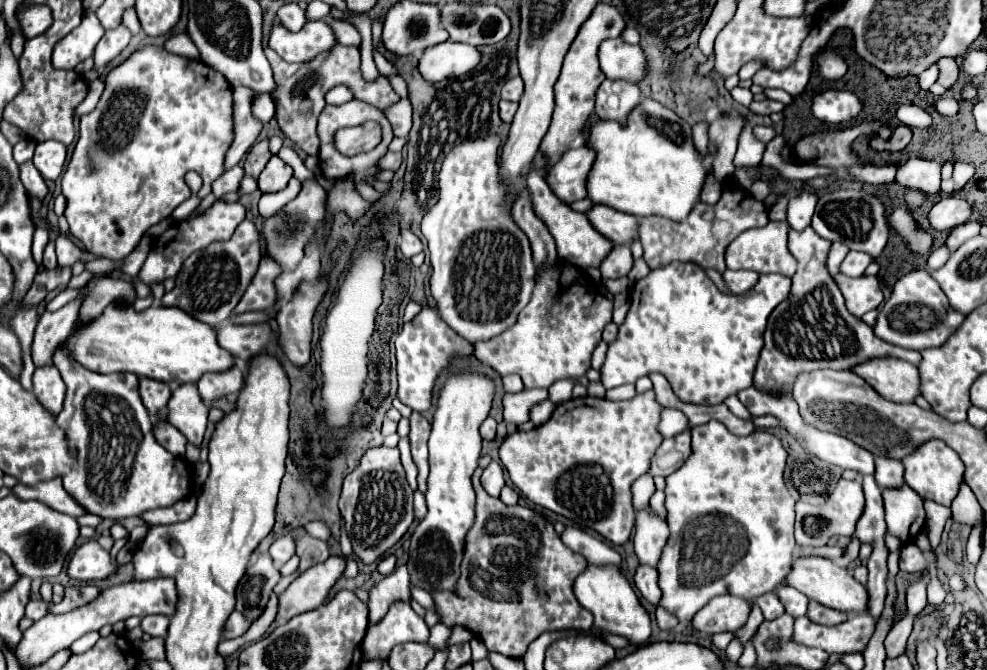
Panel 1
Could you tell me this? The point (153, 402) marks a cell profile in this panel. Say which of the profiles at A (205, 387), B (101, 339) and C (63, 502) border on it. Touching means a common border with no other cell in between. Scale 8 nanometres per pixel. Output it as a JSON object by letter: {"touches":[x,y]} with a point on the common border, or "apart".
{"A":"apart","B":{"touches":[156,380]},"C":"apart"}

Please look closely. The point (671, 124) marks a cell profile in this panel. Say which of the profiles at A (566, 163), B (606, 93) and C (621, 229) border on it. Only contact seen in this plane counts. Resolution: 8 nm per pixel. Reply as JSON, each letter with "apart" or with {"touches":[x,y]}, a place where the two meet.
{"A":{"touches":[592,166]},"B":{"touches":[627,119]},"C":{"touches":[617,210]}}

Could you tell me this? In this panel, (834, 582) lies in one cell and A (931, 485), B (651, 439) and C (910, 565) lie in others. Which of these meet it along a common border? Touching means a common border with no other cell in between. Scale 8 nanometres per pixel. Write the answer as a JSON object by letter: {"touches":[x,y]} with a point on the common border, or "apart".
{"A":"apart","B":"apart","C":"apart"}

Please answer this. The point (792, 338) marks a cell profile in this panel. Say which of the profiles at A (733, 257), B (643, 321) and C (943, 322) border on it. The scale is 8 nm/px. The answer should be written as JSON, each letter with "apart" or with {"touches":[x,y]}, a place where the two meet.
{"A":{"touches":[791,253]},"B":{"touches":[765,329]},"C":{"touches":[893,344]}}

